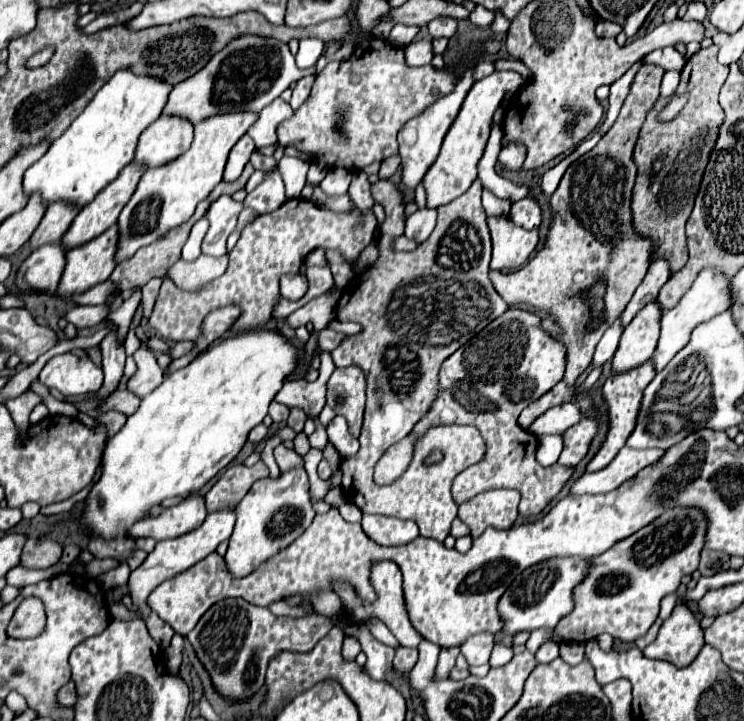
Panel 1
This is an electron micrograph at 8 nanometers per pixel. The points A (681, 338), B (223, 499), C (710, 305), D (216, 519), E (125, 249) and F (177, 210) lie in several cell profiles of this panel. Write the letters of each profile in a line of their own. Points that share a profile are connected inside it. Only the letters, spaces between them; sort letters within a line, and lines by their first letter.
A C
B
D
E F

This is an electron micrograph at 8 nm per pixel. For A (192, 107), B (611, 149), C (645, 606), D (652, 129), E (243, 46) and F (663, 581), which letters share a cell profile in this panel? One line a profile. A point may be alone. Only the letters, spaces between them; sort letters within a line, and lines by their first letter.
A E
B
C F
D

